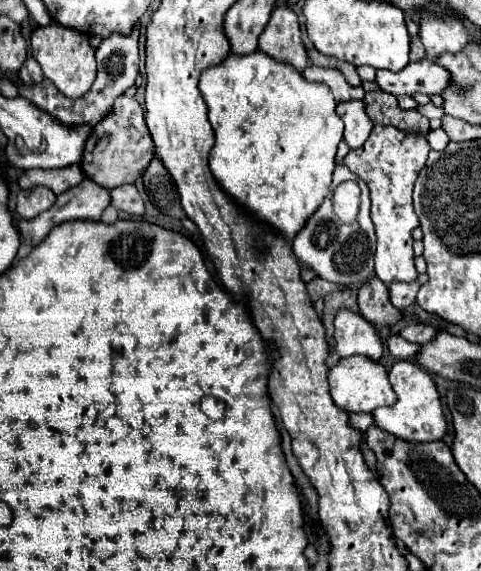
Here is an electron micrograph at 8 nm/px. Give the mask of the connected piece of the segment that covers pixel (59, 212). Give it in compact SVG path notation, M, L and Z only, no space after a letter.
M84 179L76 187L70 187L62 195L58 195L58 201L52 205L52 209L40 213L36 219L20 221L18 229L22 235L32 237L32 245L36 245L46 233L50 233L52 227L74 221L74 219L90 219L98 221L102 211L110 205L110 191L96 185L92 179Z

